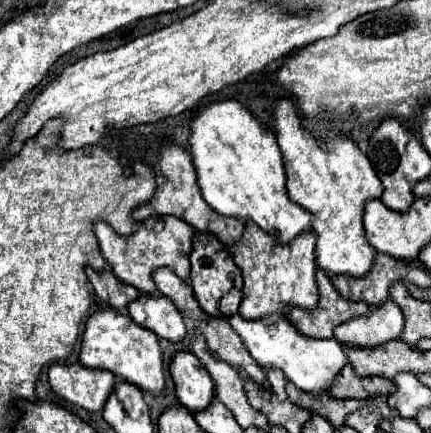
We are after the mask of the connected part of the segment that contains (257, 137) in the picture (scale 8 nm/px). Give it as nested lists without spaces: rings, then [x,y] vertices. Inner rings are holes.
[[[220,100],[202,108],[190,124],[190,152],[198,174],[198,186],[204,200],[222,216],[250,218],[264,232],[274,234],[280,242],[290,242],[304,230],[312,230],[312,214],[292,202],[286,194],[286,174],[282,164],[282,154],[276,144],[274,132],[270,132],[248,108],[236,100]]]

